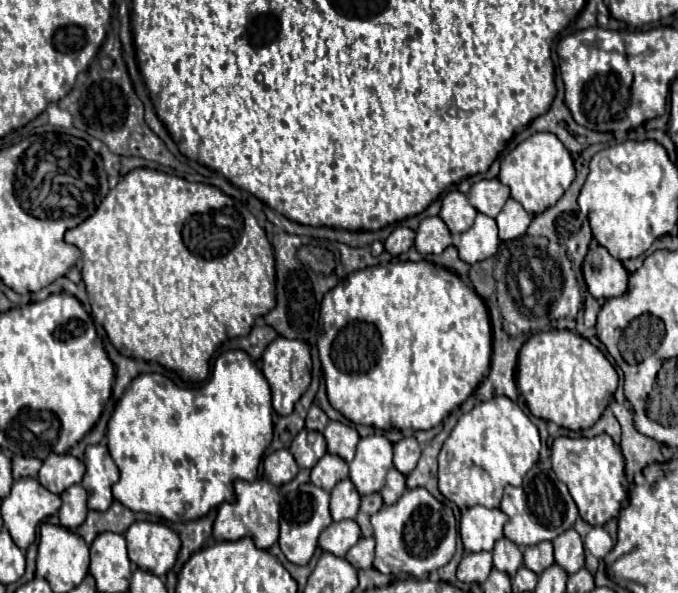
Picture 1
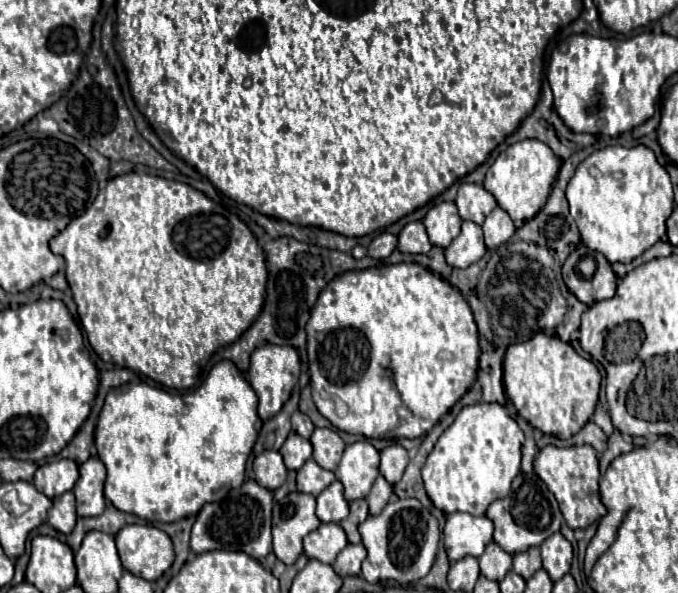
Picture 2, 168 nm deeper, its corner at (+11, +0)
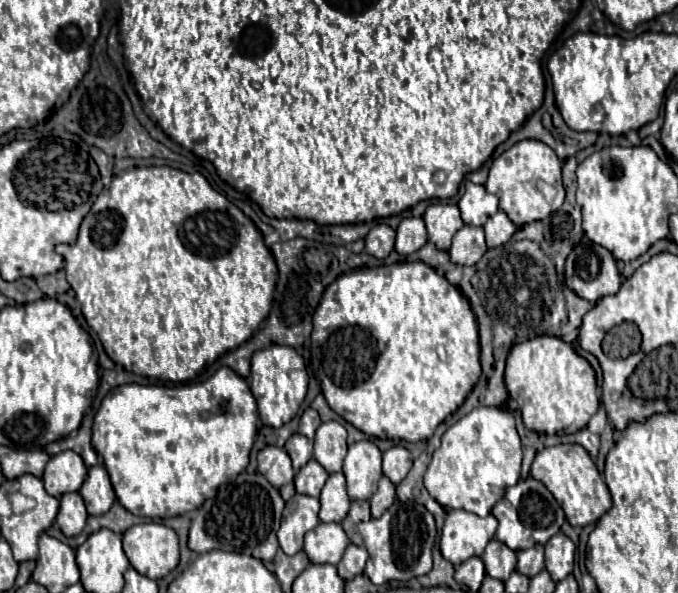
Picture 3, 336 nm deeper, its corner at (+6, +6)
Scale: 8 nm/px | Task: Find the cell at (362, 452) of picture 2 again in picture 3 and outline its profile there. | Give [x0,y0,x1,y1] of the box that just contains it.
[344,441,382,499]

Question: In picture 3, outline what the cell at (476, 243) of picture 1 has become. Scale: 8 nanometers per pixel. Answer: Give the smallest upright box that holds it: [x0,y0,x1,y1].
[448,225,488,265]

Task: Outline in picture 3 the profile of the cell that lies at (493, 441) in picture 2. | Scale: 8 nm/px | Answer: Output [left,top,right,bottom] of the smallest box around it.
[424,407,522,517]

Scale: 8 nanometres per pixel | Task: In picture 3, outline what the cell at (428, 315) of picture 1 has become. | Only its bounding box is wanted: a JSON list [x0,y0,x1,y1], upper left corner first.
[310,261,482,443]

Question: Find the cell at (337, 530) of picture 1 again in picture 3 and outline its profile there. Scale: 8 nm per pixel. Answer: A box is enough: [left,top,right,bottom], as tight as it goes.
[304,523,350,565]

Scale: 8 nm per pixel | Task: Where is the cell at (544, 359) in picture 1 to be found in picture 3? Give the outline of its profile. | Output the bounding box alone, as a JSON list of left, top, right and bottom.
[504,335,600,433]

